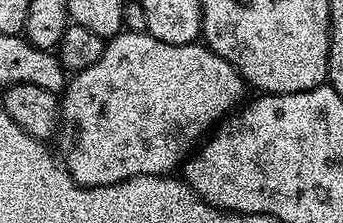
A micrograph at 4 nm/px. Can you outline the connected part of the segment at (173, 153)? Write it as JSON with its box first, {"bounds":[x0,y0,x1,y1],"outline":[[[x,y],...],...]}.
{"bounds":[58,29,245,187],"outline":[[[124,29],[106,40],[97,65],[74,72],[64,86],[58,154],[63,167],[80,187],[104,187],[142,175],[170,176],[174,172],[171,170],[175,166],[176,170],[196,150],[200,140],[240,106],[243,91],[245,84],[237,69],[202,42],[166,44],[147,31]]]}

